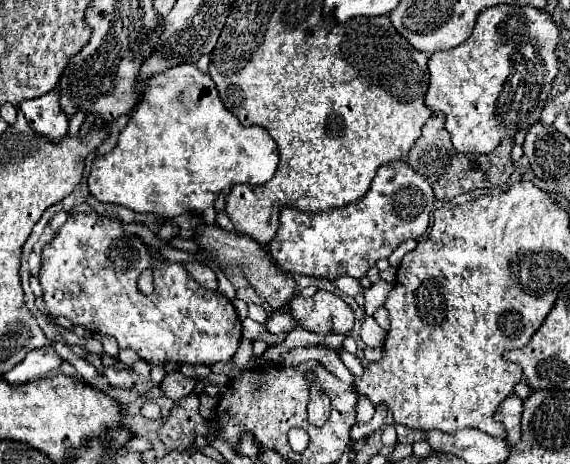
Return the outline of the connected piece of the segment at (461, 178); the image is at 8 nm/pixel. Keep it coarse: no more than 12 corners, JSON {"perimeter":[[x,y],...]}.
{"perimeter":[[433,115],[407,163],[439,201],[493,189],[513,173],[513,139],[461,155]]}

